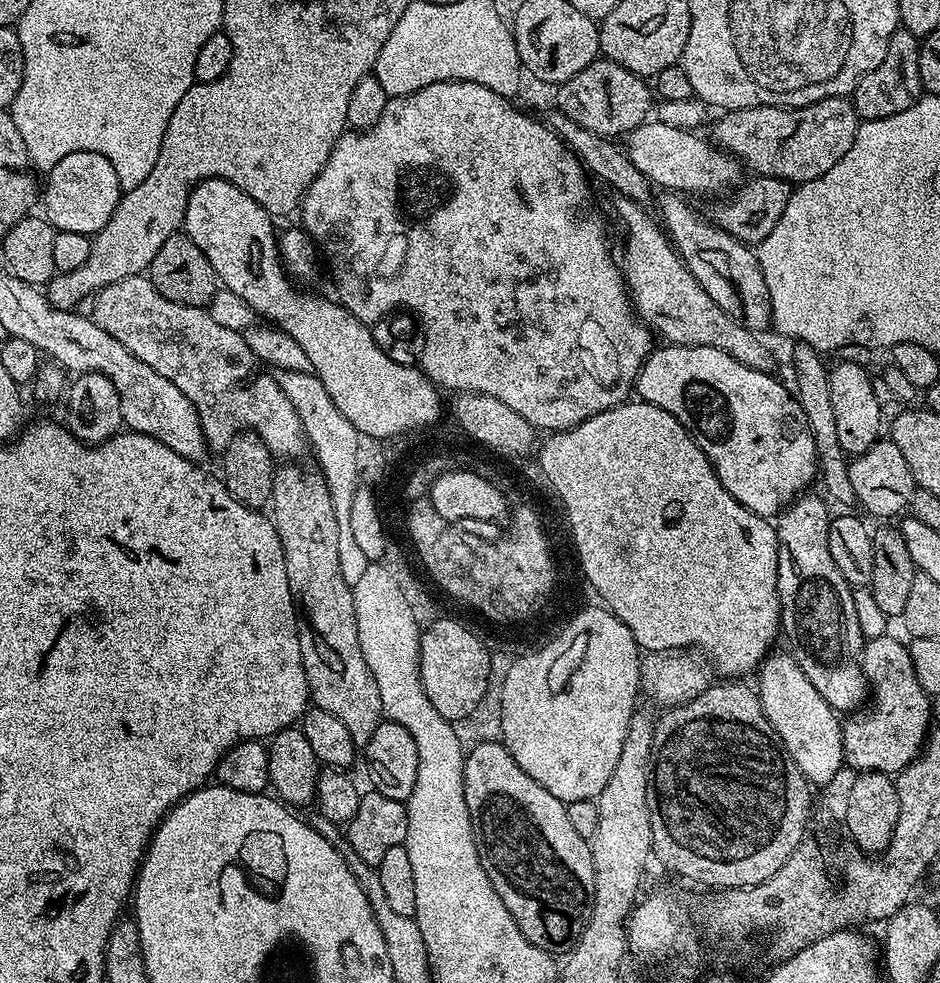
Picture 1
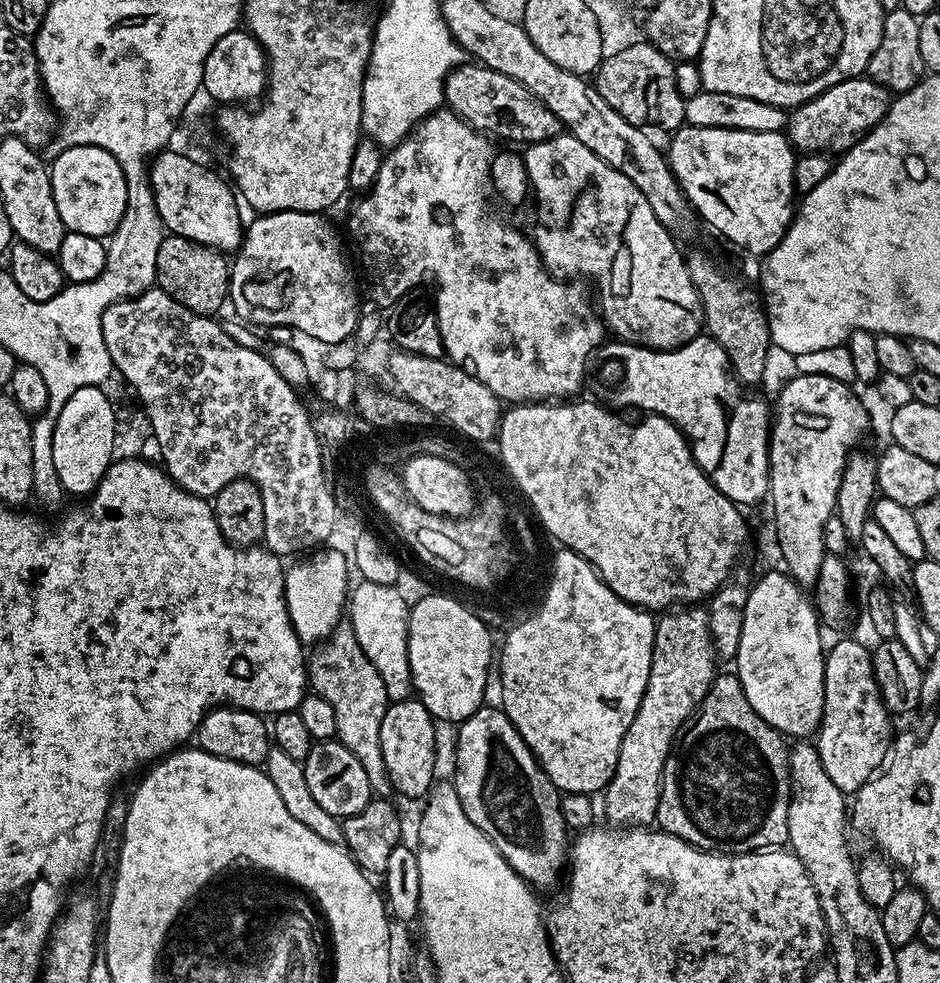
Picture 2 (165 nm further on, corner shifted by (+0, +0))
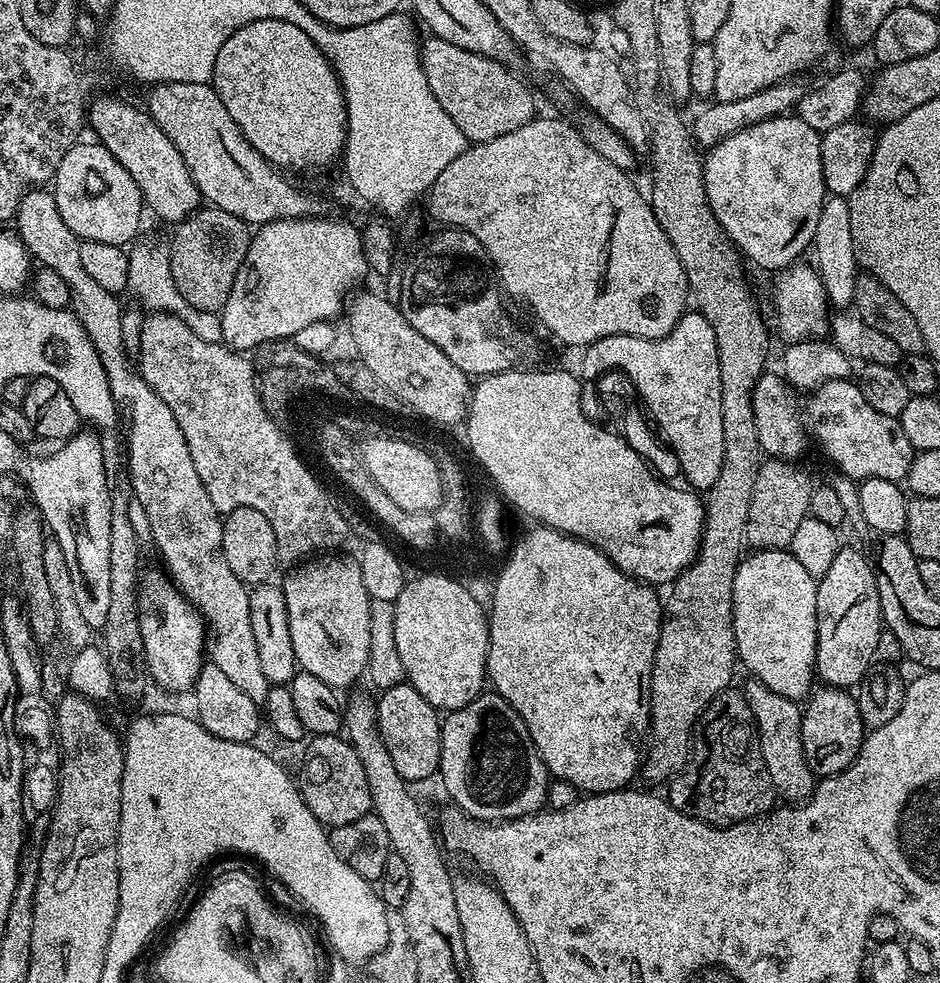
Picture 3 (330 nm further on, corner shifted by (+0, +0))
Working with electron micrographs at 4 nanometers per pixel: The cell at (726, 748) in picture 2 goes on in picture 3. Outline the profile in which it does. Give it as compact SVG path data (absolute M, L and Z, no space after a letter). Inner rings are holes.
M732 691L719 692L696 721L691 743L696 748L696 757L687 780L670 796L677 808L686 809L688 815L718 828L763 817L772 811L778 800L762 758L756 717L752 715L743 691Z

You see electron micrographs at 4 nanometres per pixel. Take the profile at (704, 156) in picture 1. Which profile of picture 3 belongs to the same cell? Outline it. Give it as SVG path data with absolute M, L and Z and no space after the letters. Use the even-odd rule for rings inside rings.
M785 114L722 138L722 142L707 149L703 157L706 198L714 218L733 245L760 268L783 270L795 265L803 257L800 255L813 247L818 218L826 199L820 137L821 133L816 132L814 126L806 126L802 118Z

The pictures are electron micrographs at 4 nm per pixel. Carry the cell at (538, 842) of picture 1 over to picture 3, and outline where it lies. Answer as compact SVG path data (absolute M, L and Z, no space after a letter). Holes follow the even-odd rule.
M485 690L479 696L474 698L474 702L470 702L466 706L462 706L456 712L447 713L443 717L442 727L440 730L440 770L438 776L444 780L445 789L448 792L447 799L456 804L455 807L464 815L472 817L474 820L482 820L485 822L499 822L502 820L517 820L519 816L529 816L535 812L541 811L545 807L548 798L548 785L550 783L550 773L548 768L542 762L542 758L538 754L538 750L532 744L530 734L526 730L526 726L522 722L522 718L510 706L510 702L506 702L494 690Z

